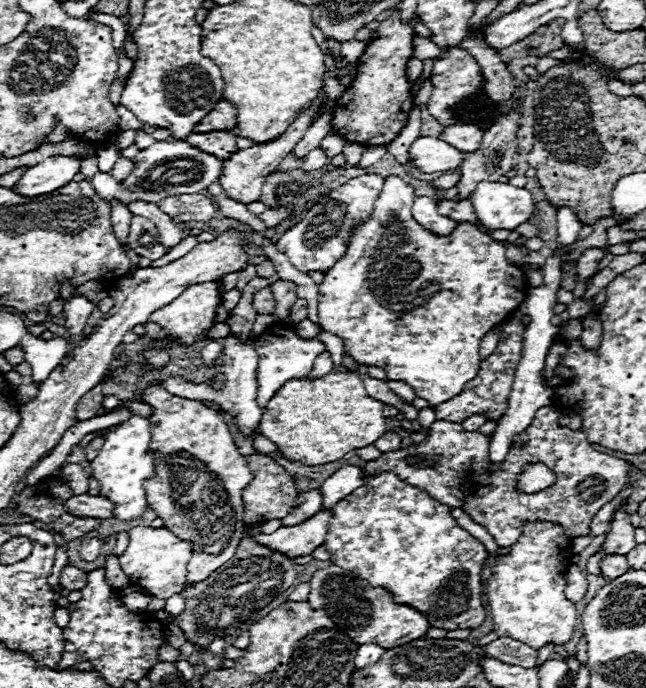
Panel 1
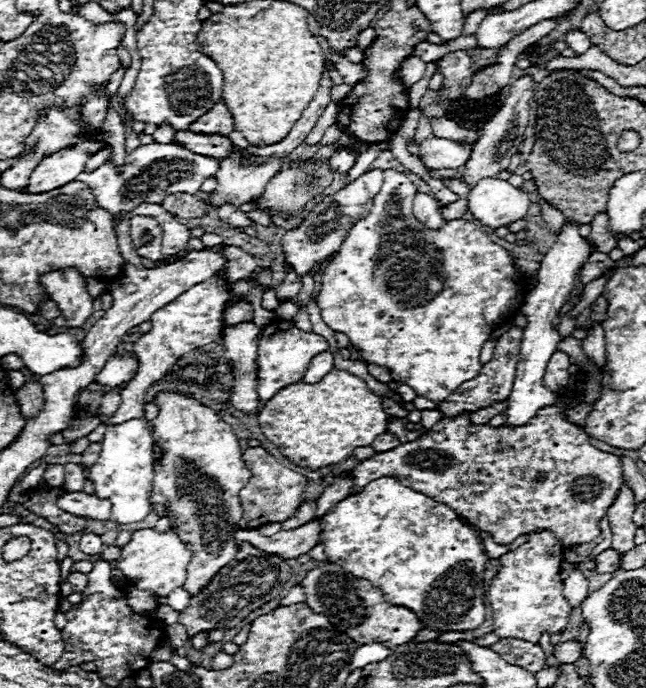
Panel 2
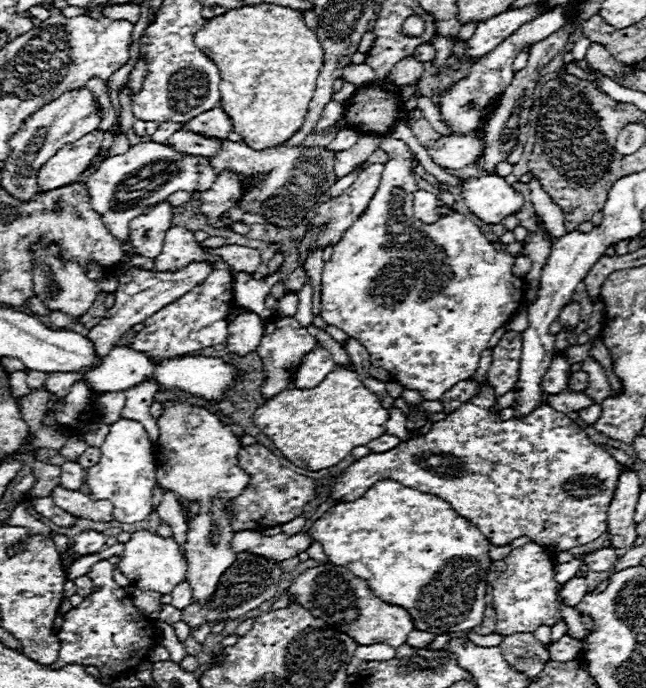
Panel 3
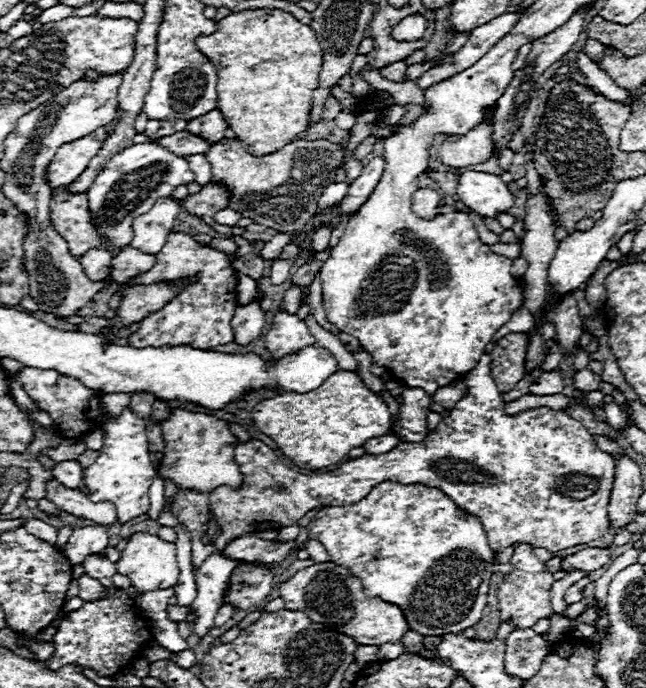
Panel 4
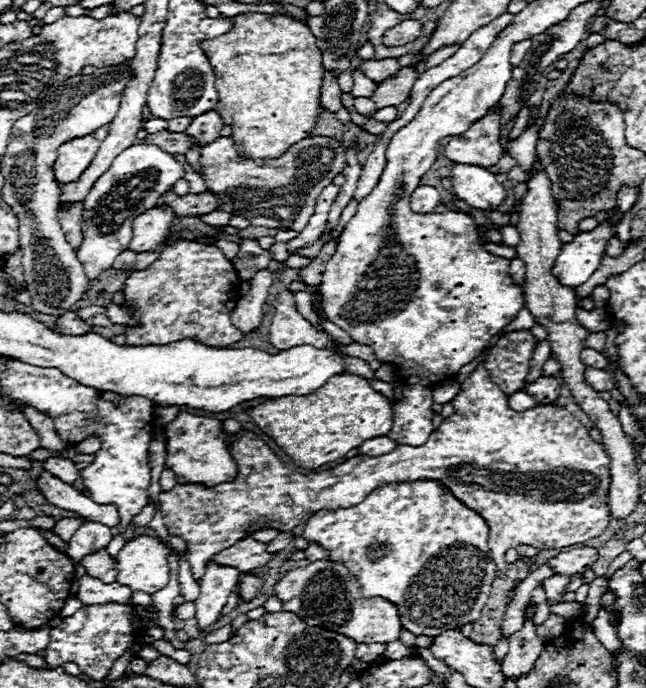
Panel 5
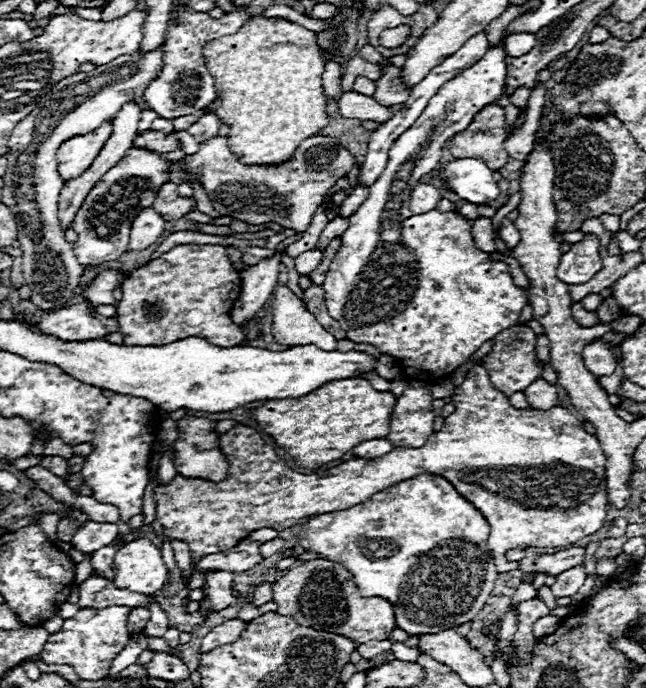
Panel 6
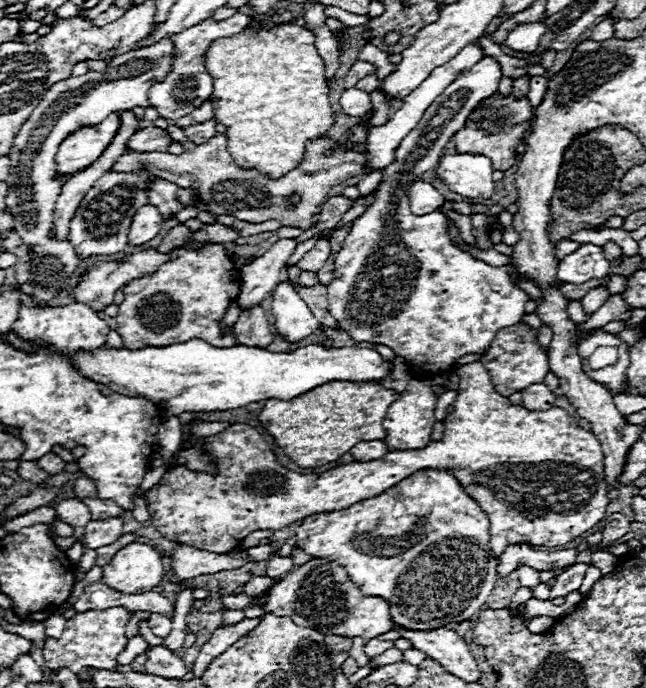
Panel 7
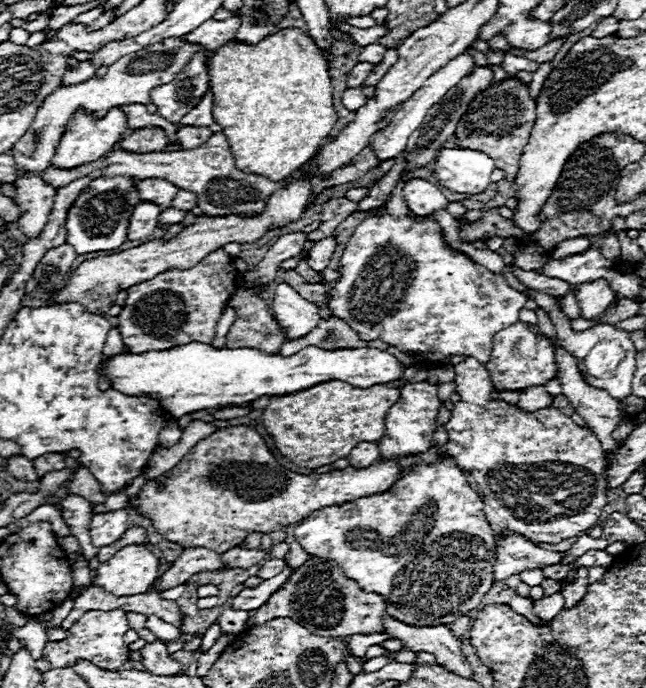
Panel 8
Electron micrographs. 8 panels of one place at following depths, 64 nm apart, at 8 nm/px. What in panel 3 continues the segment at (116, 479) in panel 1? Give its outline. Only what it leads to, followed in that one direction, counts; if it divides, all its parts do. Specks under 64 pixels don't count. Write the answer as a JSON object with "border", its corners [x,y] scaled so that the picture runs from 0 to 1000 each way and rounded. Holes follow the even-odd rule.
{"border":[[[183,610],[176,616],[170,616],[170,628],[161,640],[161,645],[155,648],[155,669],[146,680],[133,683],[133,703],[139,706],[139,721],[146,721],[146,727],[170,727],[176,733],[176,756],[186,762],[207,762],[207,759],[220,759],[229,753],[229,747],[238,741],[235,738],[235,712],[241,706],[241,677],[238,677],[238,654],[235,654],[235,642],[223,625],[223,619],[211,610]]]}

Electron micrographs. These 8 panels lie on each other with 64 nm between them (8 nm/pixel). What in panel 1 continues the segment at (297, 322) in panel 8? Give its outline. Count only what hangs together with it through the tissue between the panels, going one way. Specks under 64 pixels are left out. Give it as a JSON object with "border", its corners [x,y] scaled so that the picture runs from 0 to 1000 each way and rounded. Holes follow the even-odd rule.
{"border":[[[421,471],[396,497],[393,509],[399,512],[399,573],[396,587],[402,593],[412,593],[415,581],[437,564],[440,555],[449,549],[477,549],[486,520],[502,512],[502,500],[495,494],[467,494],[458,488],[458,483],[449,474],[440,471]]]}

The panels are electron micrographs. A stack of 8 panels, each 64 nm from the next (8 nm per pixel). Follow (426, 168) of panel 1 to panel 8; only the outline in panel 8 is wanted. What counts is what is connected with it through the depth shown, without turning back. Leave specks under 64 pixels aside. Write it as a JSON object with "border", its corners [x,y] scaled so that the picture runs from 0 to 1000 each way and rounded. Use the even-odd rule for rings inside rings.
{"border":[[[786,113],[762,125],[759,137],[762,140],[755,140],[755,134],[746,134],[728,151],[721,169],[706,186],[706,203],[712,215],[737,215],[740,221],[759,227],[768,235],[768,244],[783,250],[783,259],[799,259],[802,233],[808,227],[811,212],[817,209],[817,198],[830,174],[830,148],[814,140],[817,125],[808,125],[805,119],[799,119],[799,113]]]}

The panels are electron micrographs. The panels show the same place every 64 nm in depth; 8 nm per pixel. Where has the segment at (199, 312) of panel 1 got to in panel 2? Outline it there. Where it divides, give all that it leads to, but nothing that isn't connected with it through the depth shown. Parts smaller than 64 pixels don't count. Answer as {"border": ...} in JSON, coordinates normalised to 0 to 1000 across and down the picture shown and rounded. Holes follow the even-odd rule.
{"border":[[[337,395],[337,401],[328,401],[325,407],[319,407],[313,413],[303,413],[300,419],[294,419],[291,424],[276,430],[276,436],[257,442],[257,448],[248,448],[245,453],[238,453],[238,459],[232,459],[235,480],[229,485],[220,485],[217,494],[207,500],[207,512],[214,517],[217,535],[214,535],[207,552],[189,567],[189,587],[180,596],[180,602],[173,608],[161,610],[161,613],[152,605],[127,608],[127,610],[118,608],[115,616],[96,628],[99,642],[111,645],[115,640],[136,634],[155,616],[170,619],[170,616],[189,616],[189,613],[204,610],[204,608],[223,608],[220,590],[226,587],[223,573],[226,573],[229,561],[235,555],[248,552],[263,538],[263,532],[272,529],[272,523],[282,515],[294,512],[307,503],[328,500],[328,497],[344,491],[344,480],[347,480],[344,465],[347,465],[347,448],[350,448],[353,430],[356,430],[356,419],[353,419],[353,410],[347,404],[347,395]]]}

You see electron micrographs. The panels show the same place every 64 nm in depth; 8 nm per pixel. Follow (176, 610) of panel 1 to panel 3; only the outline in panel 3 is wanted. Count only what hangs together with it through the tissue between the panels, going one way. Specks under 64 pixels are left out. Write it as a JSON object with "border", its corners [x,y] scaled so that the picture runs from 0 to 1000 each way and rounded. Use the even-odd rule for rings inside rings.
{"border":[[[282,846],[282,849],[276,849],[269,858],[266,858],[266,881],[269,884],[285,884],[285,881],[291,881],[294,878],[294,872],[297,872],[297,860],[294,860],[294,855],[291,855],[291,849],[288,846]]]}

